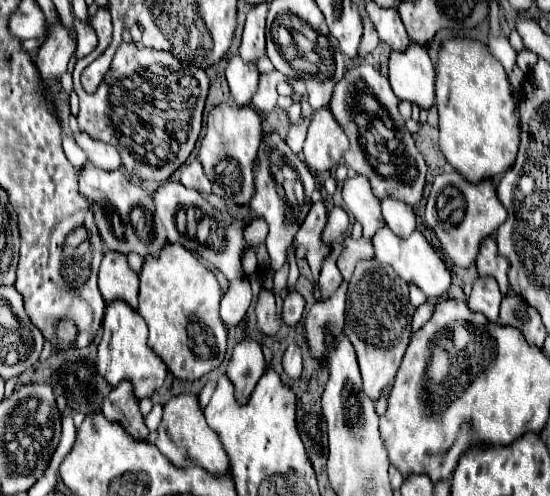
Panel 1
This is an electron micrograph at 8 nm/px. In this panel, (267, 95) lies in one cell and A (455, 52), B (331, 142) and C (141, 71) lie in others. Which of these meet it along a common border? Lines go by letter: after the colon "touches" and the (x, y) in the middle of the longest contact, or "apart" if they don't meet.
A: apart
B: apart
C: apart

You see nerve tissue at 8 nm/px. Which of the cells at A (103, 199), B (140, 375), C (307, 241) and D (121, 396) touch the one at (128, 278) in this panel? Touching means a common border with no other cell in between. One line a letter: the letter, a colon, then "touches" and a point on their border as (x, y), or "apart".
A: touches (115, 251)
B: touches (124, 302)
C: apart
D: apart

